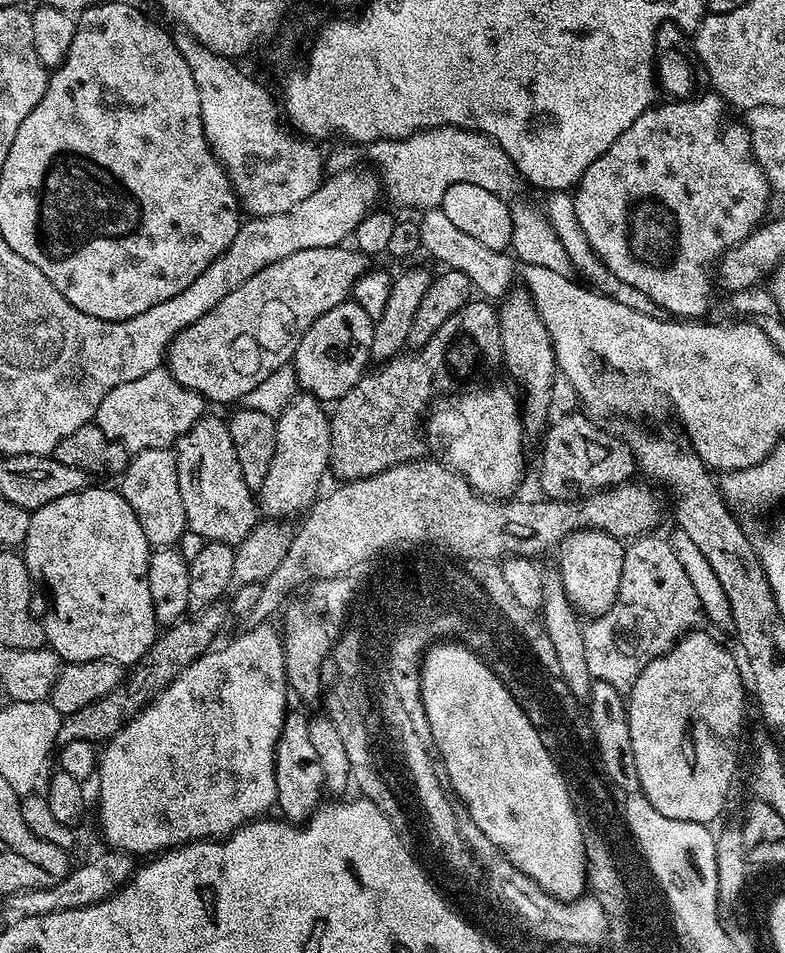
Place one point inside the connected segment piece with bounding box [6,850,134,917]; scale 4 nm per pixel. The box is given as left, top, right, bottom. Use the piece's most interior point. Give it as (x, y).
(87, 884)

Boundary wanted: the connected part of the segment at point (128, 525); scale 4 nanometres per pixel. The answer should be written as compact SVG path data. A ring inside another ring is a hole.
M89 486L83 488L81 492L66 494L66 498L54 498L54 502L46 502L46 506L35 509L29 518L29 532L22 545L22 555L28 571L32 573L33 577L38 578L39 583L41 580L48 587L49 594L52 595L52 613L49 614L48 620L46 619L46 644L48 648L57 653L61 661L77 664L91 660L112 660L121 666L131 666L137 664L147 654L158 635L158 623L154 606L151 604L150 586L147 582L150 545L146 534L142 534L142 526L134 510L130 510L130 502L126 502L126 498L121 496L115 487Z

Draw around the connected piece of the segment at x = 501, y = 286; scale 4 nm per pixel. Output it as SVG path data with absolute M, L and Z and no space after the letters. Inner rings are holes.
M429 208L421 216L424 216L419 217L418 220L421 249L425 253L432 252L434 259L444 263L445 269L466 274L469 285L473 289L477 288L480 291L477 293L481 297L496 302L513 287L512 264L514 265L514 260L507 251L495 252L490 250L490 246L482 246L482 242L470 238L470 234L458 230L458 226L454 226L454 222L450 222L450 218L446 218L446 214L440 209Z

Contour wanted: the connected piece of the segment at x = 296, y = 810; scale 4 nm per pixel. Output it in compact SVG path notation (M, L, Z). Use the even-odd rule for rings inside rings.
M289 711L284 726L280 731L280 738L276 743L276 803L280 808L279 815L293 825L303 825L310 819L312 813L320 807L322 797L320 792L325 791L324 771L322 762L318 762L318 750L310 739L309 717L300 712Z

